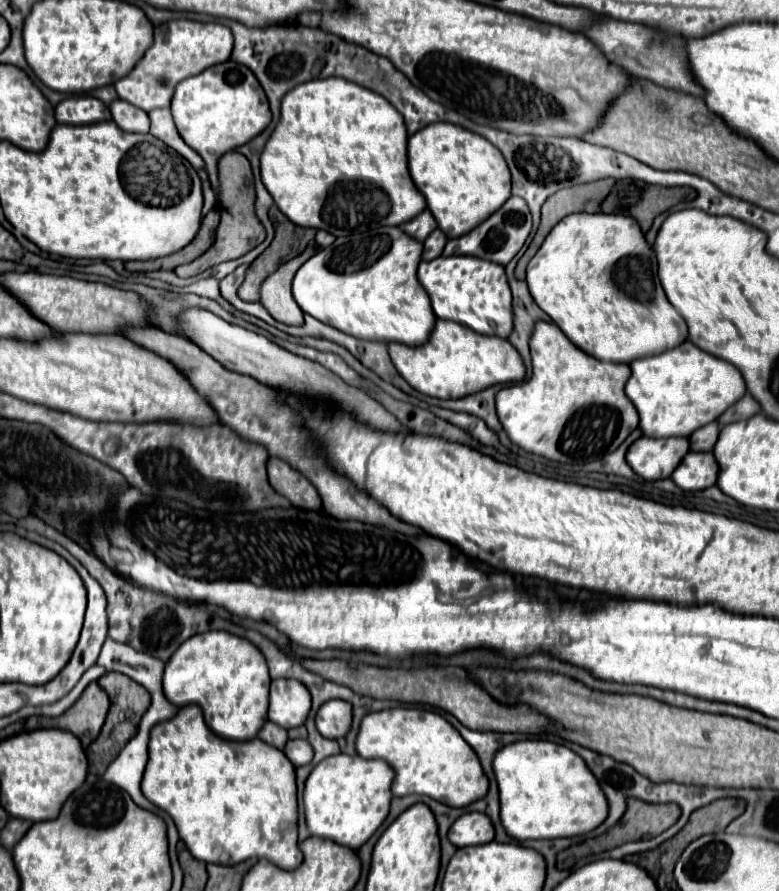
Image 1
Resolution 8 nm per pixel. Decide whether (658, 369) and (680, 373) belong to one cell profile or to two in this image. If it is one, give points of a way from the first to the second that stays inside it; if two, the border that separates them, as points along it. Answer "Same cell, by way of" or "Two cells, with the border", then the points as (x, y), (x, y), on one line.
Same cell, by way of (669, 369)

